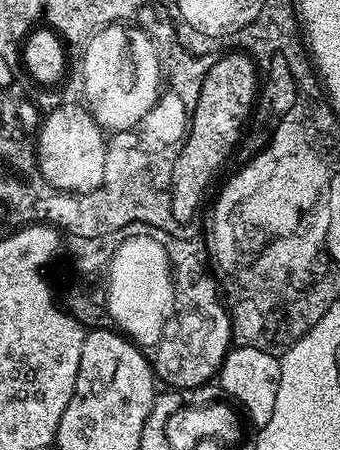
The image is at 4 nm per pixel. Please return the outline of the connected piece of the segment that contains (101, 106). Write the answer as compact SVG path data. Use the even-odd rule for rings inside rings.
M112 23L94 31L81 62L83 90L88 97L87 109L101 129L123 132L138 127L153 111L161 91L158 55L150 37L141 29ZM109 64L117 64L117 72L109 76Z

